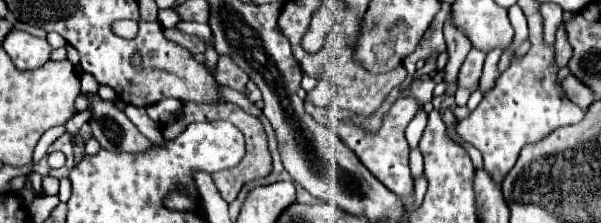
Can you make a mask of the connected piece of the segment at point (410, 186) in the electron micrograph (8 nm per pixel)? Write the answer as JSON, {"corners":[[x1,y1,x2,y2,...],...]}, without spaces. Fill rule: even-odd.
{"corners":[[400,96,390,110,384,114,382,118,382,126,378,130,366,130,362,126,358,126,352,120,341,120,337,126,337,136,358,156,358,160,386,186,390,188,396,196,402,198,402,202,406,206,414,204,414,178,410,174,408,162,406,162,406,152,408,142,405,138,405,129,410,120,415,116,420,104,414,96]]}

